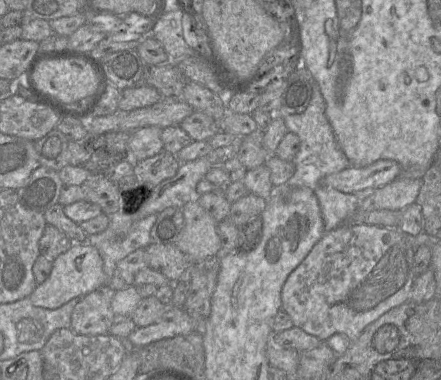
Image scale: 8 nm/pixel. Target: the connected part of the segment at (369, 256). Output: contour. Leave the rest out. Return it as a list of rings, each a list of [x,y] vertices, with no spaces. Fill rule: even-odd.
[[[347,222],[325,232],[307,257],[288,276],[281,292],[281,309],[291,317],[296,327],[322,342],[338,333],[347,336],[351,342],[356,341],[368,325],[410,299],[416,278],[414,256],[417,248],[409,243],[409,236],[399,228]]]

